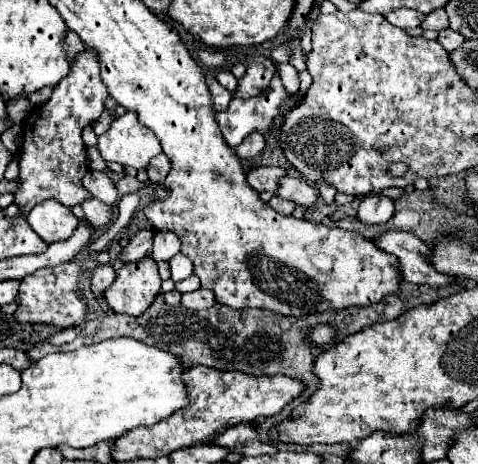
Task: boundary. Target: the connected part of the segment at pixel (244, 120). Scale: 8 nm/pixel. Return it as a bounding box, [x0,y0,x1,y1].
[216,72,290,148]

